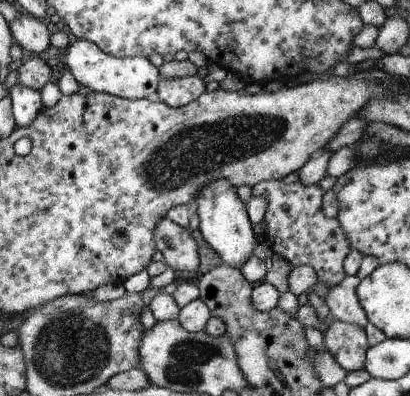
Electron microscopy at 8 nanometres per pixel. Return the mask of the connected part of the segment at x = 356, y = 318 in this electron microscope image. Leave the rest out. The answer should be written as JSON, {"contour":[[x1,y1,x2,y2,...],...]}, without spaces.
{"contour":[[347,276,339,285,329,286,325,299,330,317,344,322,359,324,363,329,367,323,367,314,357,295,357,286,361,283,358,276]]}

